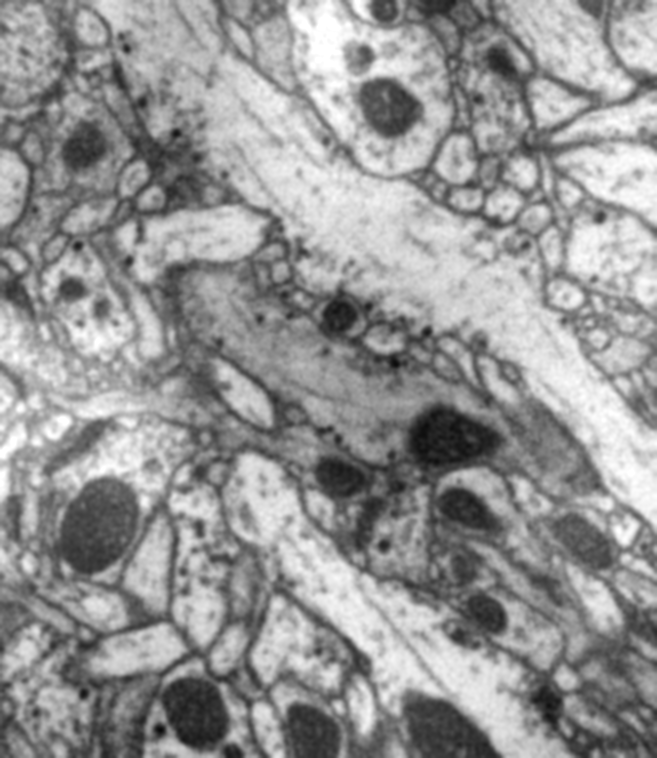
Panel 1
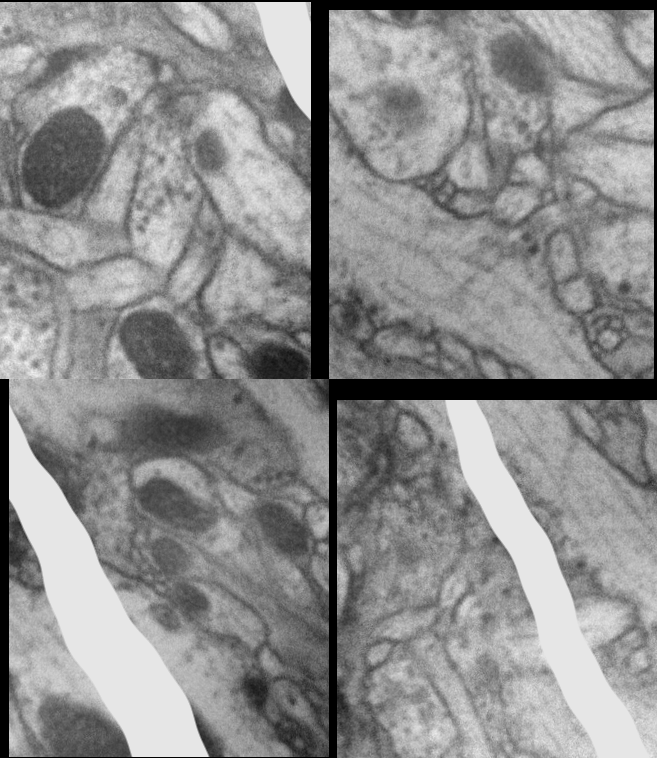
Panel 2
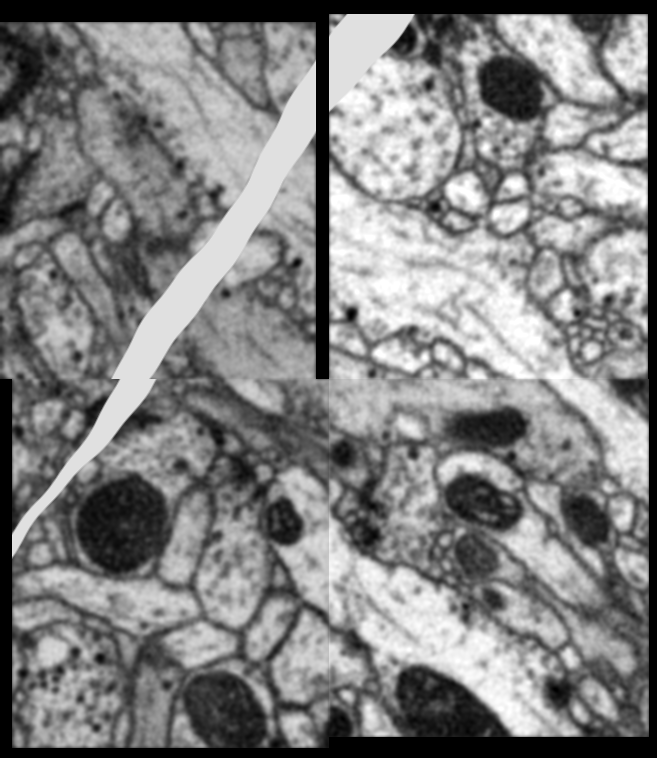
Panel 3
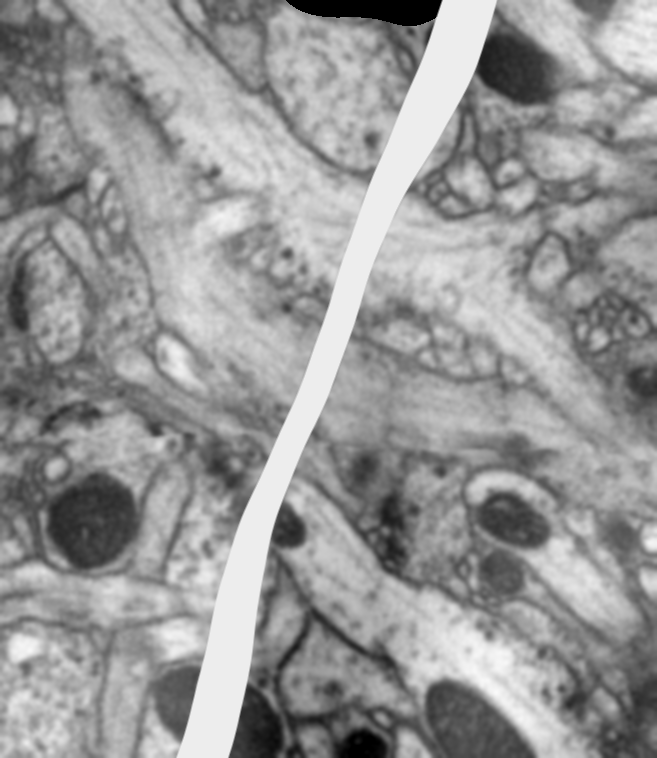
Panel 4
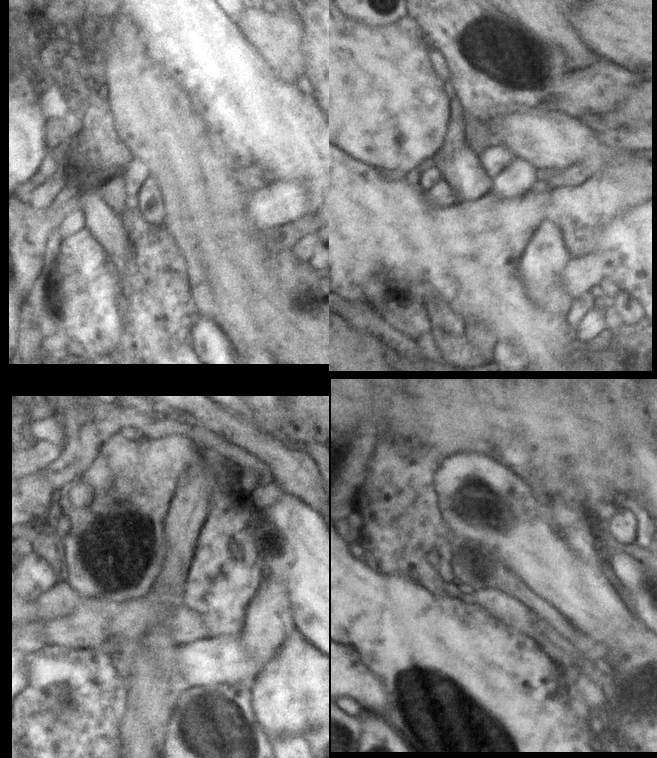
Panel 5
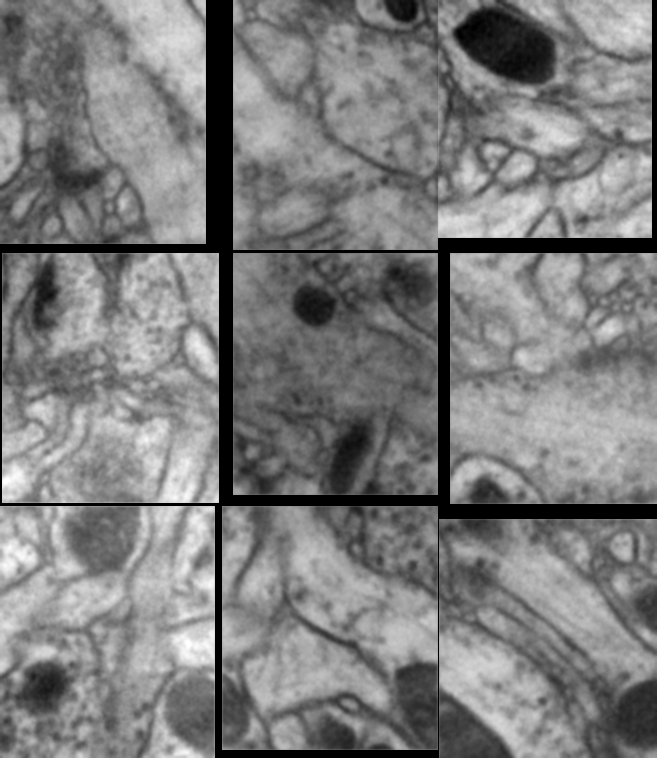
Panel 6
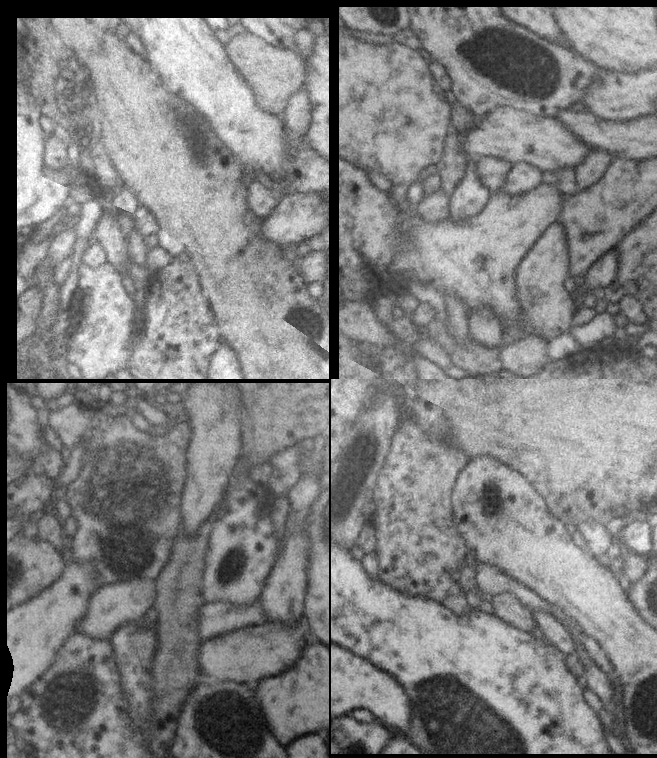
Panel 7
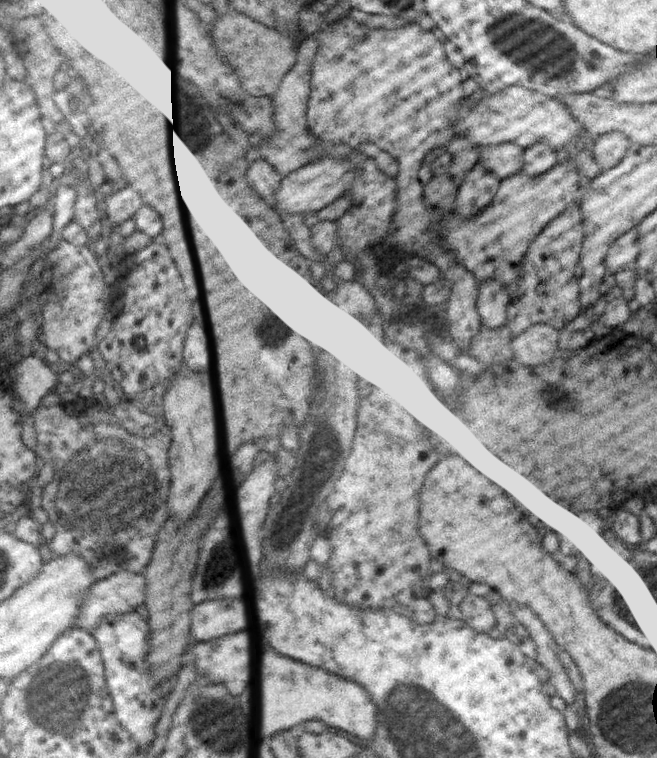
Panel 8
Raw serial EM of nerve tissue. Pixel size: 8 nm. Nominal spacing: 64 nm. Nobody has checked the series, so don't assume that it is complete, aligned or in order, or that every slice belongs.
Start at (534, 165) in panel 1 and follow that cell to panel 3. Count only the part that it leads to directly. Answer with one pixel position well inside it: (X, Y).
(515, 186)

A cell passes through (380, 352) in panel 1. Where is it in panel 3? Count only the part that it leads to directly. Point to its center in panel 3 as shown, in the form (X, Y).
(408, 357)

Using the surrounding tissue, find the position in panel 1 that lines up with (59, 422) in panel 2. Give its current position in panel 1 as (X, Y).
(359, 433)

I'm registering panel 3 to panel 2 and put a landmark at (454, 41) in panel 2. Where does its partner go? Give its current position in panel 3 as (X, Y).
(448, 71)

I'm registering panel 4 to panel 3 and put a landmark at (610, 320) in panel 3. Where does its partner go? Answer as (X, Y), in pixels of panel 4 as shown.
(617, 309)

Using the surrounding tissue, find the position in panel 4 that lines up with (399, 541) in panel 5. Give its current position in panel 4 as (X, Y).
(430, 554)

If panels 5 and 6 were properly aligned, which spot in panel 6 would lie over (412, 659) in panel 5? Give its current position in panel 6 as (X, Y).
(412, 657)

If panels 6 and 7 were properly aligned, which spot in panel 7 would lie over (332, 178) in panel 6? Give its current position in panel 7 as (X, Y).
(321, 191)

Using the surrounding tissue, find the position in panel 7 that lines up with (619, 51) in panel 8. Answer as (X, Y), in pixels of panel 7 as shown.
(604, 68)

